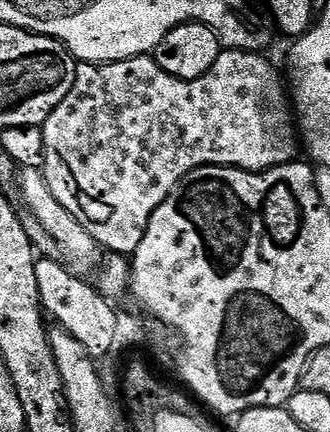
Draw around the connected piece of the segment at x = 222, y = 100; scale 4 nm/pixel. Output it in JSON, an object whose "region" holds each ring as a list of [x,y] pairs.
{"region":[[[224,50],[216,58],[216,62],[212,66],[212,70],[208,70],[208,74],[204,74],[195,80],[178,80],[175,76],[170,76],[162,67],[157,64],[149,55],[133,56],[130,60],[117,60],[114,64],[88,64],[85,62],[79,63],[78,73],[76,74],[76,82],[72,86],[72,90],[68,90],[68,98],[64,98],[64,102],[60,102],[60,106],[56,106],[56,110],[52,110],[52,114],[46,120],[46,123],[41,125],[42,133],[44,134],[44,150],[46,151],[46,160],[40,169],[43,176],[46,178],[46,185],[52,190],[52,194],[56,198],[56,202],[60,202],[60,206],[64,206],[64,210],[68,210],[68,214],[72,214],[72,218],[76,218],[76,222],[80,222],[88,230],[88,234],[92,234],[92,238],[103,249],[107,248],[107,253],[110,254],[133,254],[136,246],[140,246],[140,238],[144,238],[144,230],[148,226],[148,222],[152,218],[154,211],[160,206],[160,202],[164,202],[168,198],[168,194],[172,194],[172,190],[179,184],[181,180],[188,175],[192,170],[197,168],[207,168],[209,164],[217,164],[224,168],[242,168],[245,172],[266,172],[269,168],[278,168],[281,164],[293,164],[297,152],[300,152],[300,133],[296,127],[296,117],[292,111],[292,100],[288,95],[287,85],[284,83],[284,76],[277,72],[268,61],[265,60],[265,55],[256,52],[239,52],[237,50]]]}

